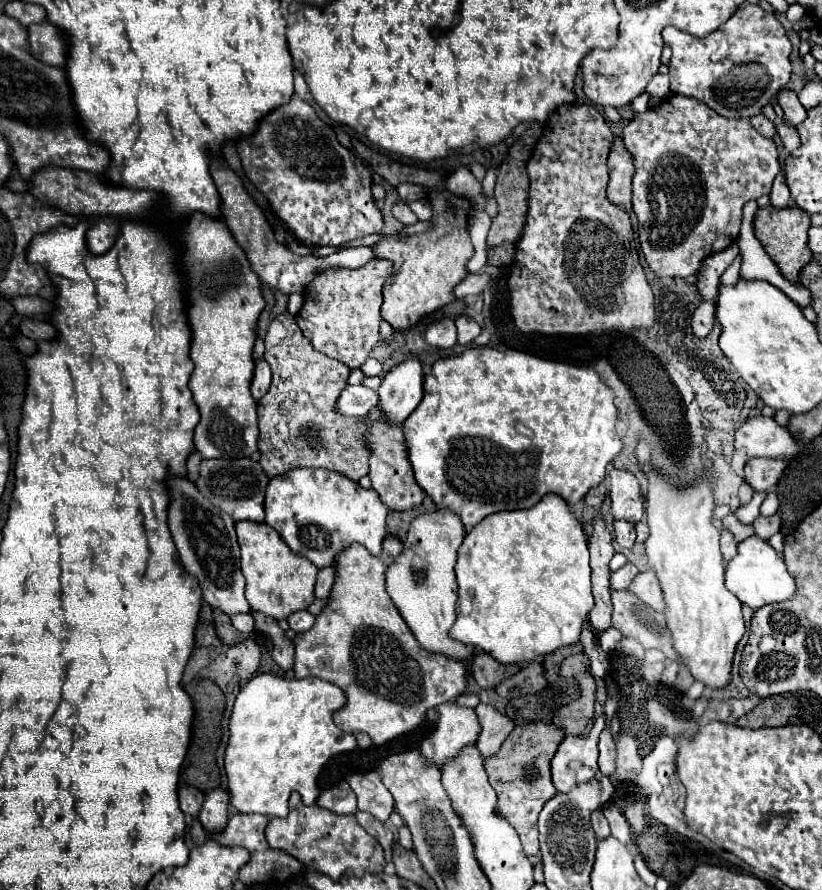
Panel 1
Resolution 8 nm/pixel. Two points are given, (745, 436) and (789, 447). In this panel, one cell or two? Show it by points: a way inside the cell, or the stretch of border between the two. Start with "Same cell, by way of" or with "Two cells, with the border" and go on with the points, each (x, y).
Same cell, by way of (761, 449)

